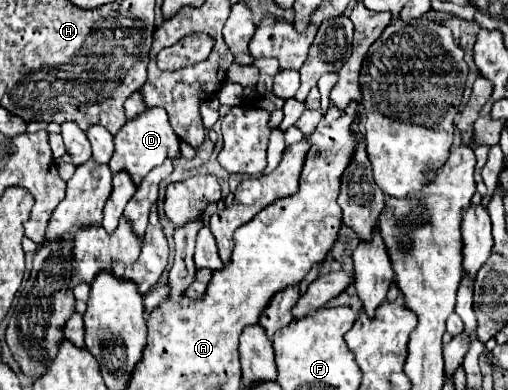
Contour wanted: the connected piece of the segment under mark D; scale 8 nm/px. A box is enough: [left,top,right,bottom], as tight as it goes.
[110,108,180,184]

